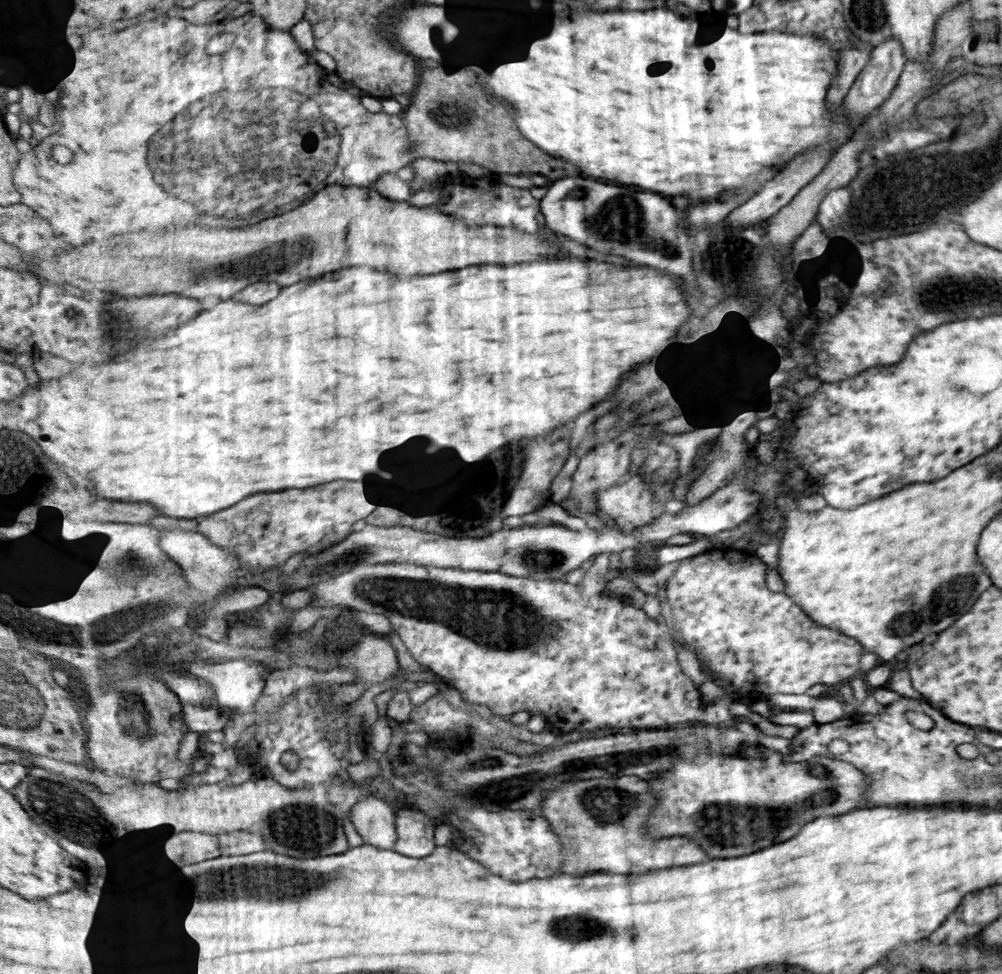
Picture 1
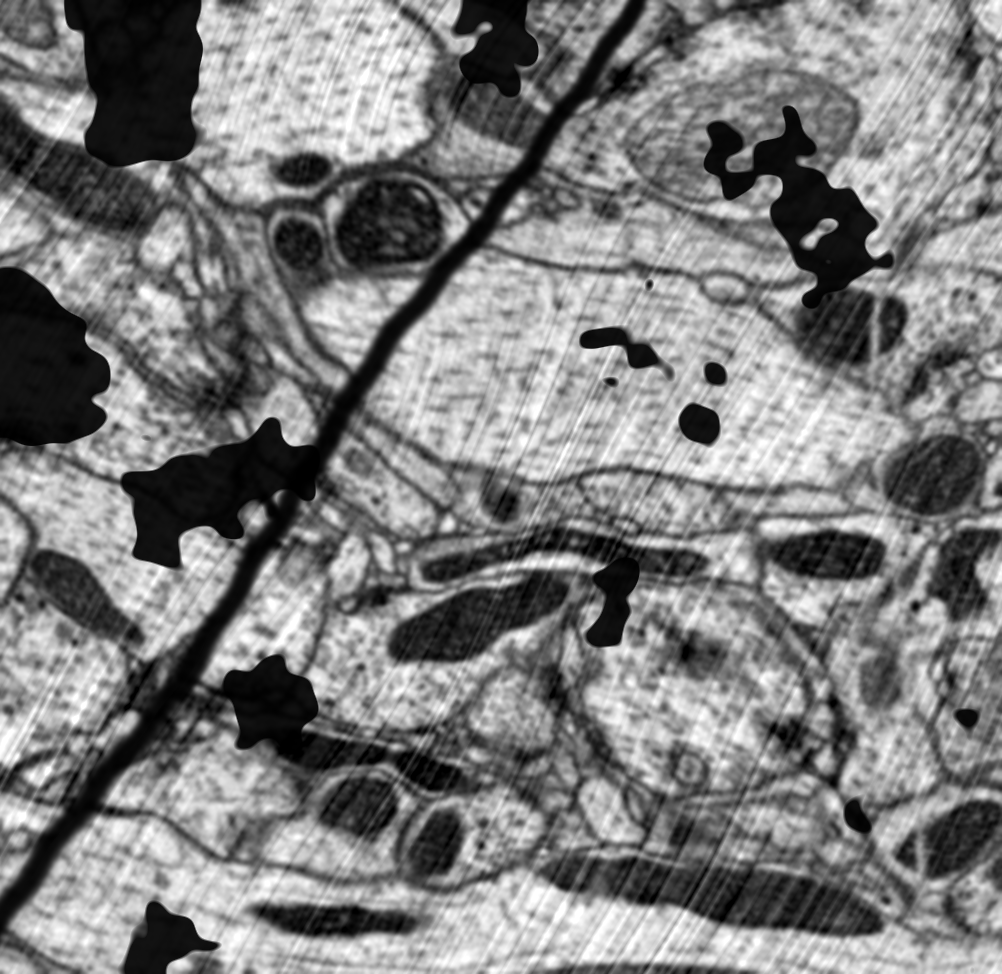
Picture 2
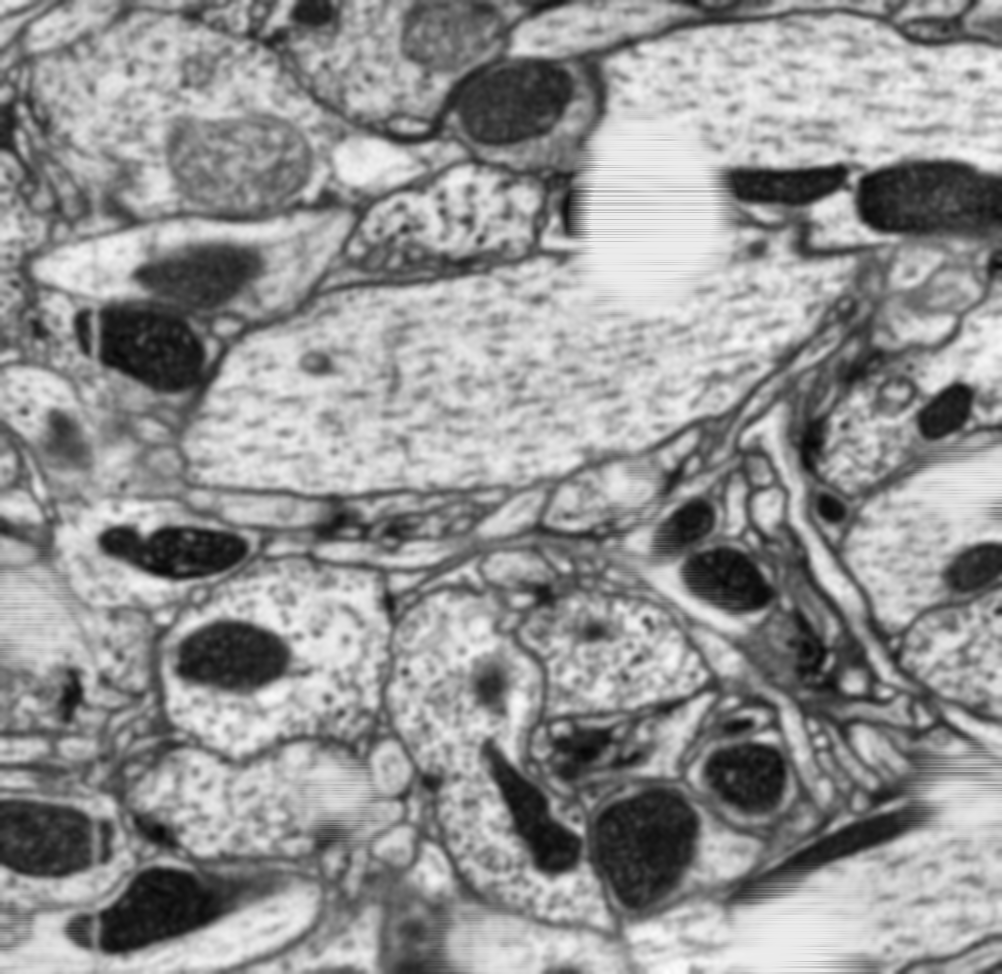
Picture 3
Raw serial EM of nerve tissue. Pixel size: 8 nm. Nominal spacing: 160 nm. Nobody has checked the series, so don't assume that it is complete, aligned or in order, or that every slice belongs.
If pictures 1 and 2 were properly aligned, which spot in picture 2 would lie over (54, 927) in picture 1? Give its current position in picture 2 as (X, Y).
(1001, 959)

